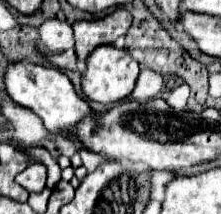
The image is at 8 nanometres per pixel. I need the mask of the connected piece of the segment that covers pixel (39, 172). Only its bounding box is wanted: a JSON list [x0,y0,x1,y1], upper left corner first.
[16,164,46,192]

